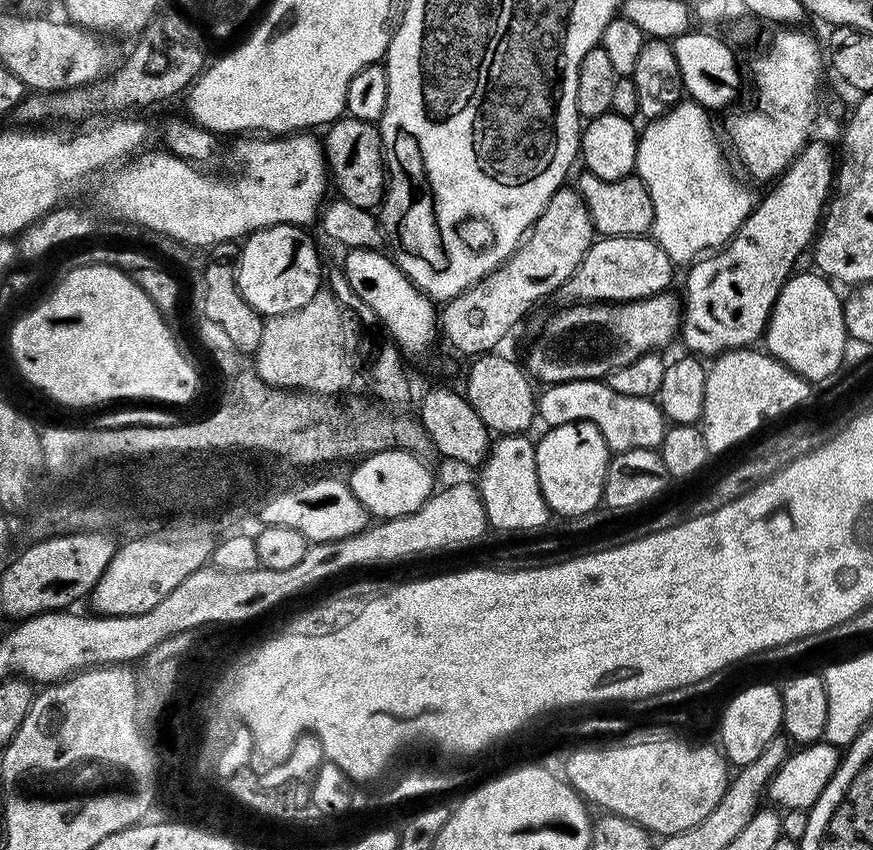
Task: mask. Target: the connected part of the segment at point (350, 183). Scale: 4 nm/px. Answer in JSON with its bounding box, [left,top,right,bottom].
[322,118,386,210]

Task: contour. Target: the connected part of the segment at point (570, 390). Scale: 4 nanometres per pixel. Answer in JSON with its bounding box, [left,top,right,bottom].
[538,380,666,453]

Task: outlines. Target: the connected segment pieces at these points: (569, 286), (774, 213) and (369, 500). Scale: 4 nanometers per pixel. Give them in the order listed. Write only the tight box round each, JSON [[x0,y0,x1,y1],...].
[[558,235,672,302],[682,142,834,354],[346,448,433,521]]

